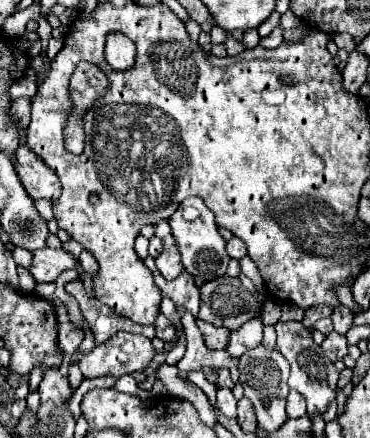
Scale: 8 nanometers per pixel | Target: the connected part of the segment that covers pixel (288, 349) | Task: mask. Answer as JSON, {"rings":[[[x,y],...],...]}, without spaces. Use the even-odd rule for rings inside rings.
{"rings":[[[279,322],[275,330],[277,330],[277,350],[291,364],[289,386],[307,400],[307,416],[313,418],[317,414],[325,414],[327,406],[337,398],[339,372],[335,370],[333,362],[325,356],[325,352],[317,344],[313,344],[311,330],[305,328],[301,322]]]}

